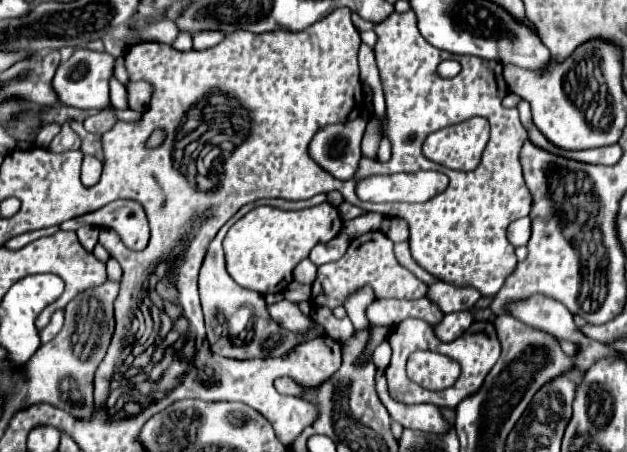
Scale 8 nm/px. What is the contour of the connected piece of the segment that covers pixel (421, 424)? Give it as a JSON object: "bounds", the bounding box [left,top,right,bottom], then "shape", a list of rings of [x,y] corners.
{"bounds":[376,374,450,434],"shape":[[[376,374],[376,390],[380,394],[382,404],[390,412],[390,416],[396,422],[400,422],[404,428],[432,432],[432,434],[446,434],[450,430],[450,422],[446,422],[446,418],[442,418],[442,412],[438,406],[432,406],[432,404],[406,406],[406,404],[394,402],[386,390],[384,374]]]}

